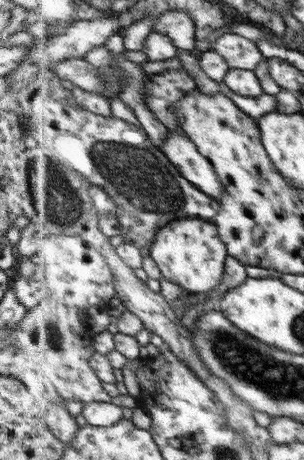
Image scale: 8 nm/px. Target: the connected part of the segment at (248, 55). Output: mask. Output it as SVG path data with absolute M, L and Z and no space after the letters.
M224 33L215 42L215 50L226 57L232 68L255 71L266 56L254 40L235 33Z

